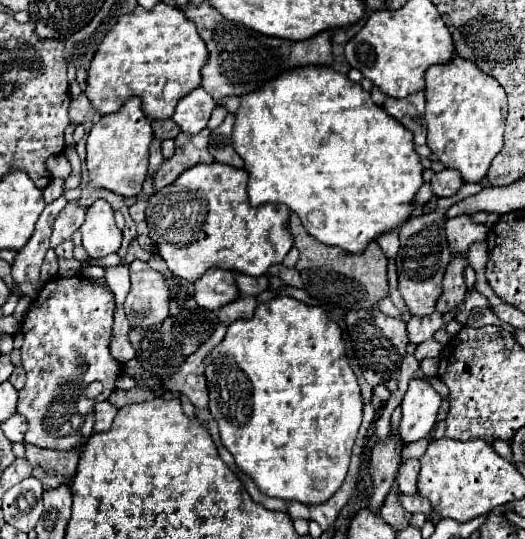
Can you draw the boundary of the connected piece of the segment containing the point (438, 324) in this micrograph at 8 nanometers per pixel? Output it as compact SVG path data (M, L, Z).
M452 309L444 315L432 313L432 315L426 315L426 317L412 317L406 324L410 343L420 345L422 341L430 339L432 333L436 333L438 329L444 329L448 325L448 321L456 319L458 311L460 309Z

